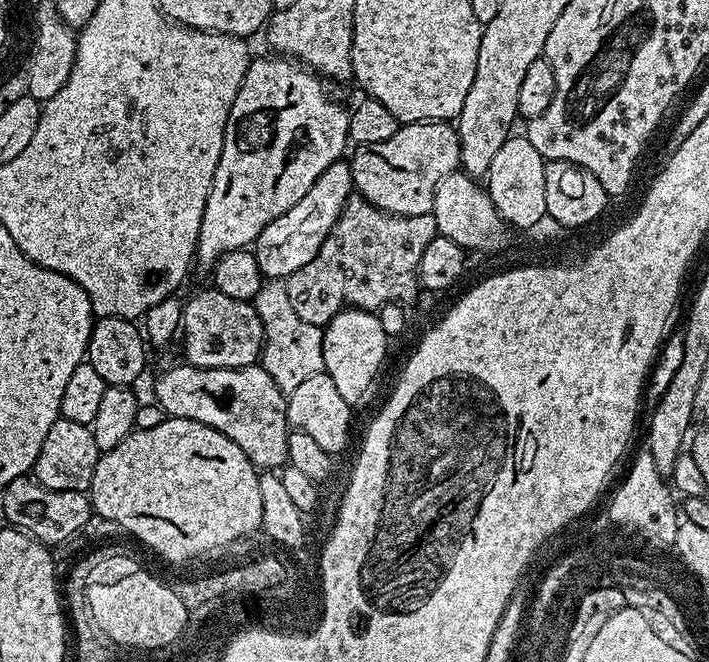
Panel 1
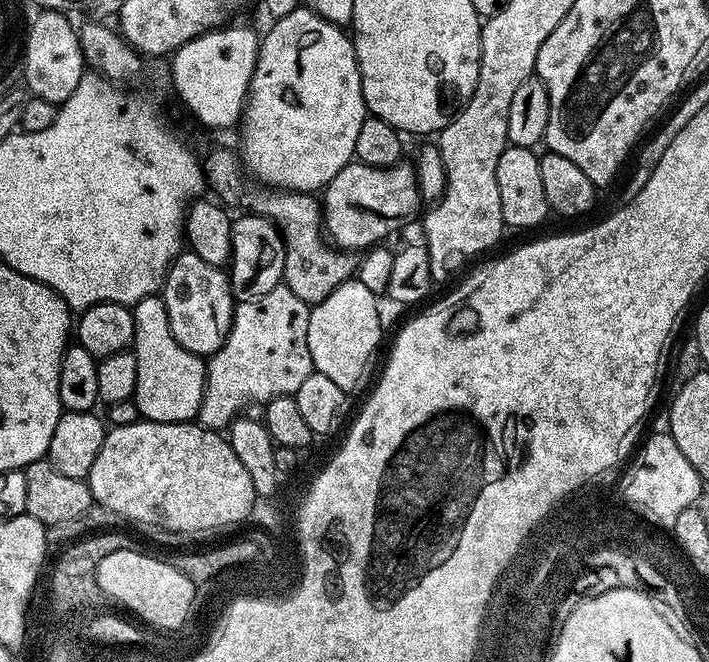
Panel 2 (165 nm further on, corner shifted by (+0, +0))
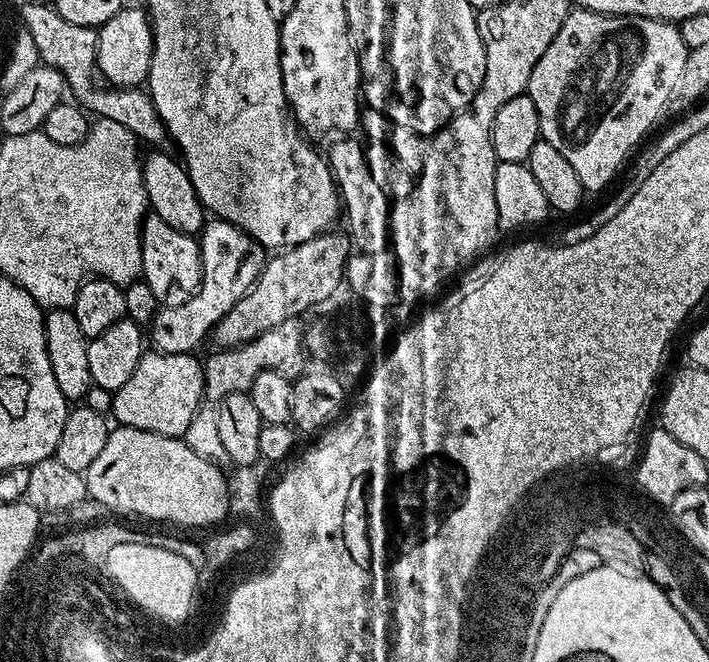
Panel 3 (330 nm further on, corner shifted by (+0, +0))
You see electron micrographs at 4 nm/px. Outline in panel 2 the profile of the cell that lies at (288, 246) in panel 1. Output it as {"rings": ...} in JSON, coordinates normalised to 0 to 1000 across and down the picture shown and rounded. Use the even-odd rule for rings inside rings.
{"rings":[[[334,325],[327,334],[324,372],[327,390],[319,409],[329,455],[364,450],[364,444],[375,444],[396,429],[401,421],[401,363],[377,326]]]}

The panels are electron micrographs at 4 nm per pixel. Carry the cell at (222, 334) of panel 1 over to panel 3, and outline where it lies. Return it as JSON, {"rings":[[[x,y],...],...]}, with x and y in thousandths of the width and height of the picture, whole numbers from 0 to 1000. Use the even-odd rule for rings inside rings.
{"rings":[[[216,320],[203,328],[197,358],[200,360],[200,423],[212,432],[212,438],[217,438],[221,461],[244,465],[260,459],[282,437],[285,396],[281,364],[236,340]]]}

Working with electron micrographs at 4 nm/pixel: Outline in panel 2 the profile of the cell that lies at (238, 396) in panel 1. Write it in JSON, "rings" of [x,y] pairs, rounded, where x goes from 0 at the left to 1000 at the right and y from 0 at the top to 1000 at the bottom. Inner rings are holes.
{"rings":[[[230,446],[207,447],[185,461],[189,480],[186,512],[195,547],[195,577],[189,612],[199,630],[217,637],[234,637],[258,644],[278,633],[288,600],[288,563],[291,550],[283,539],[268,535],[245,511],[240,498],[240,480],[234,480]]]}

